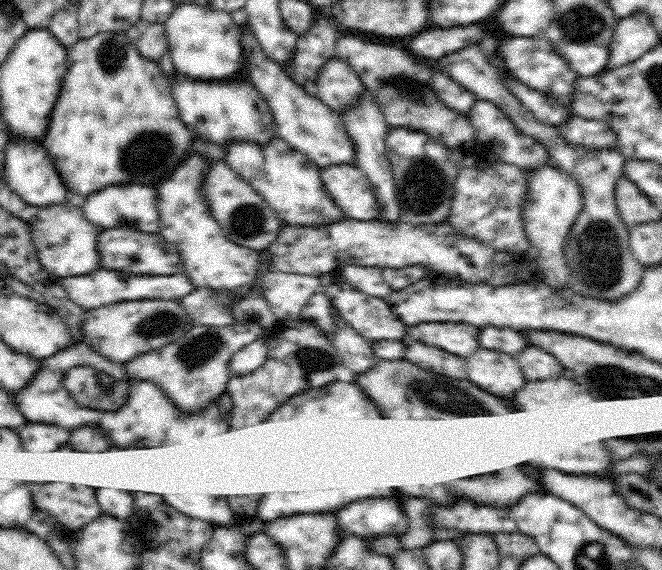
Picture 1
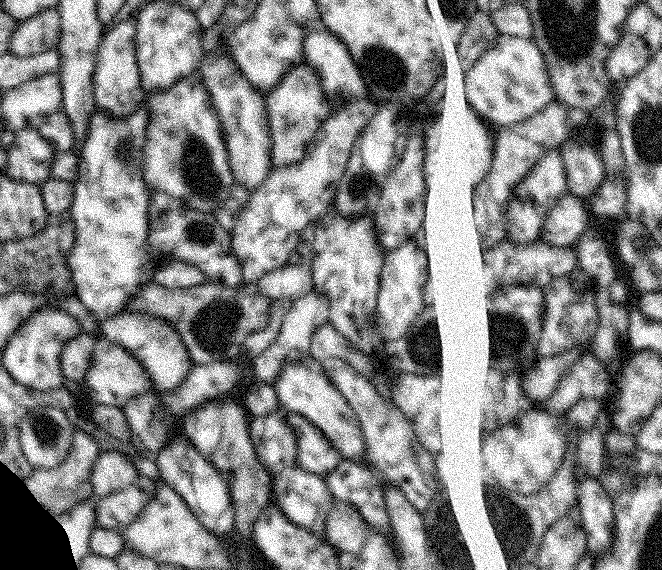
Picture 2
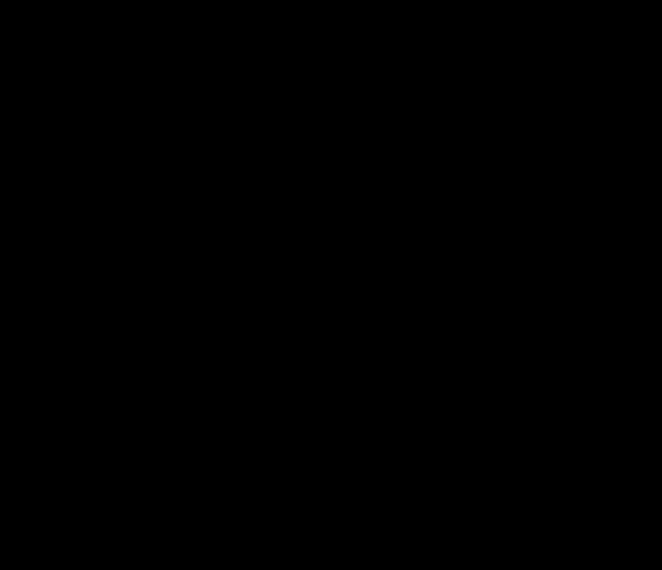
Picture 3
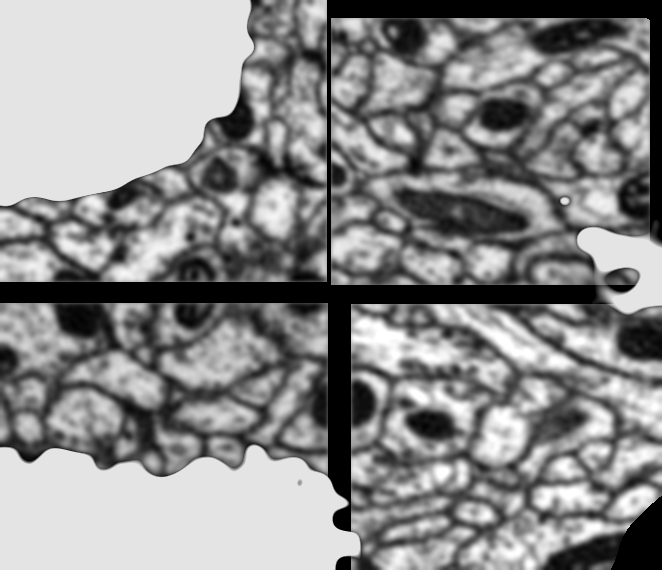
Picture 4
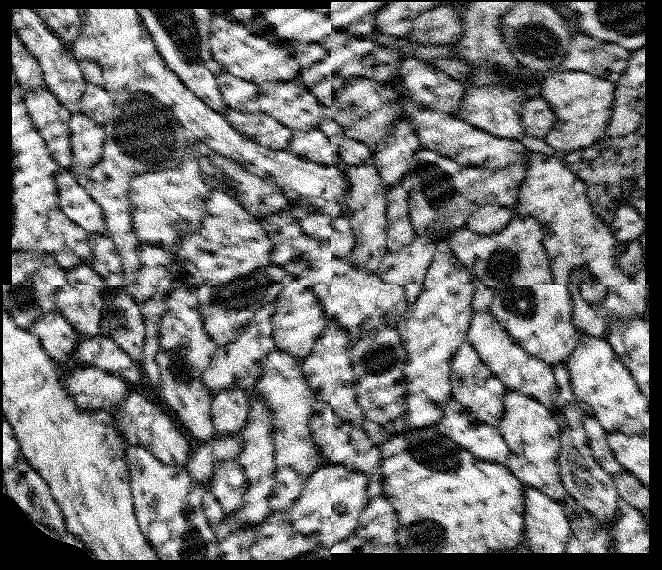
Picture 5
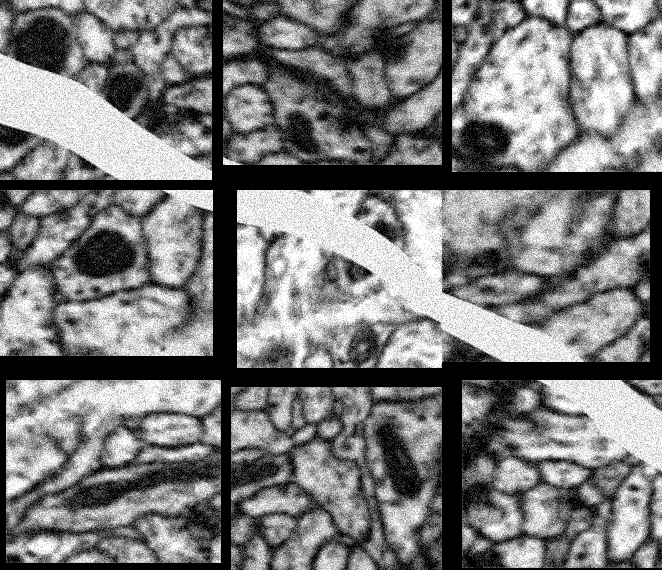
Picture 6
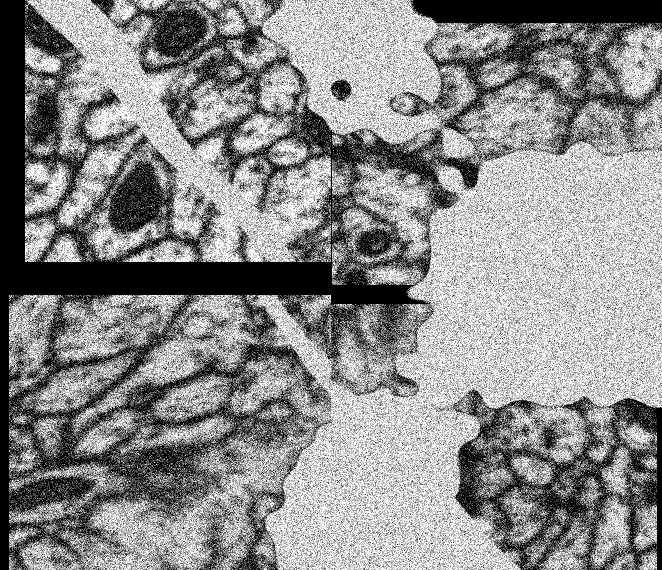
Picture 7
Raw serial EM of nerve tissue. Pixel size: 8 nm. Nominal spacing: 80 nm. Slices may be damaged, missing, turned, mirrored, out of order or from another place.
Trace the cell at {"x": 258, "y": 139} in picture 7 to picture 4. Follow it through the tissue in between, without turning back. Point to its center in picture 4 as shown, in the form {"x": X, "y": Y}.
{"x": 226, "y": 415}

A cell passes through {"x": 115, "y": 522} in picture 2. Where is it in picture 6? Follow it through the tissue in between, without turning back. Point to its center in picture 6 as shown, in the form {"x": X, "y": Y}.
{"x": 179, "y": 542}

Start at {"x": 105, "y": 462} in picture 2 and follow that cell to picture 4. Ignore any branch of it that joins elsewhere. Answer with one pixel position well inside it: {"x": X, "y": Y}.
{"x": 454, "y": 107}

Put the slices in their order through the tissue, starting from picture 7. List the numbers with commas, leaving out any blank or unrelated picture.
7, 6, 4, 1, 5, 2

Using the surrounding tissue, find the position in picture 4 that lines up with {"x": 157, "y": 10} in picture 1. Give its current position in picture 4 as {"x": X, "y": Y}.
{"x": 25, "y": 421}

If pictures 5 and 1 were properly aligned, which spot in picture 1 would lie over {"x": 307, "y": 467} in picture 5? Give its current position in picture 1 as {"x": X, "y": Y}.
{"x": 243, "y": 64}

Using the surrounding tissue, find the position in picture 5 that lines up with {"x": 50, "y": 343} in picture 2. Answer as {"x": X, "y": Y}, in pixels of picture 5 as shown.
{"x": 565, "y": 118}

